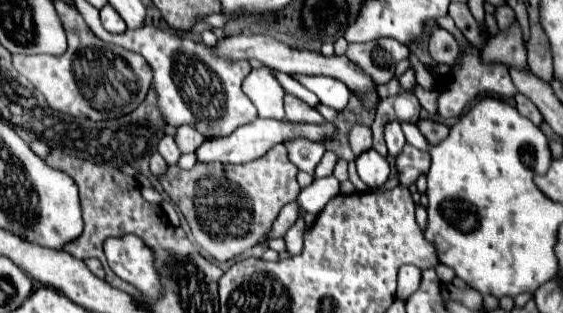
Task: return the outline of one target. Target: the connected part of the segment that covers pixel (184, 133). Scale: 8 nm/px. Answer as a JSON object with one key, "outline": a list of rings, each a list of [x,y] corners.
{"outline":[[[183,124],[177,128],[175,140],[183,152],[195,152],[195,148],[199,148],[199,144],[205,142],[205,136],[199,134],[195,128],[191,128],[189,124]]]}

